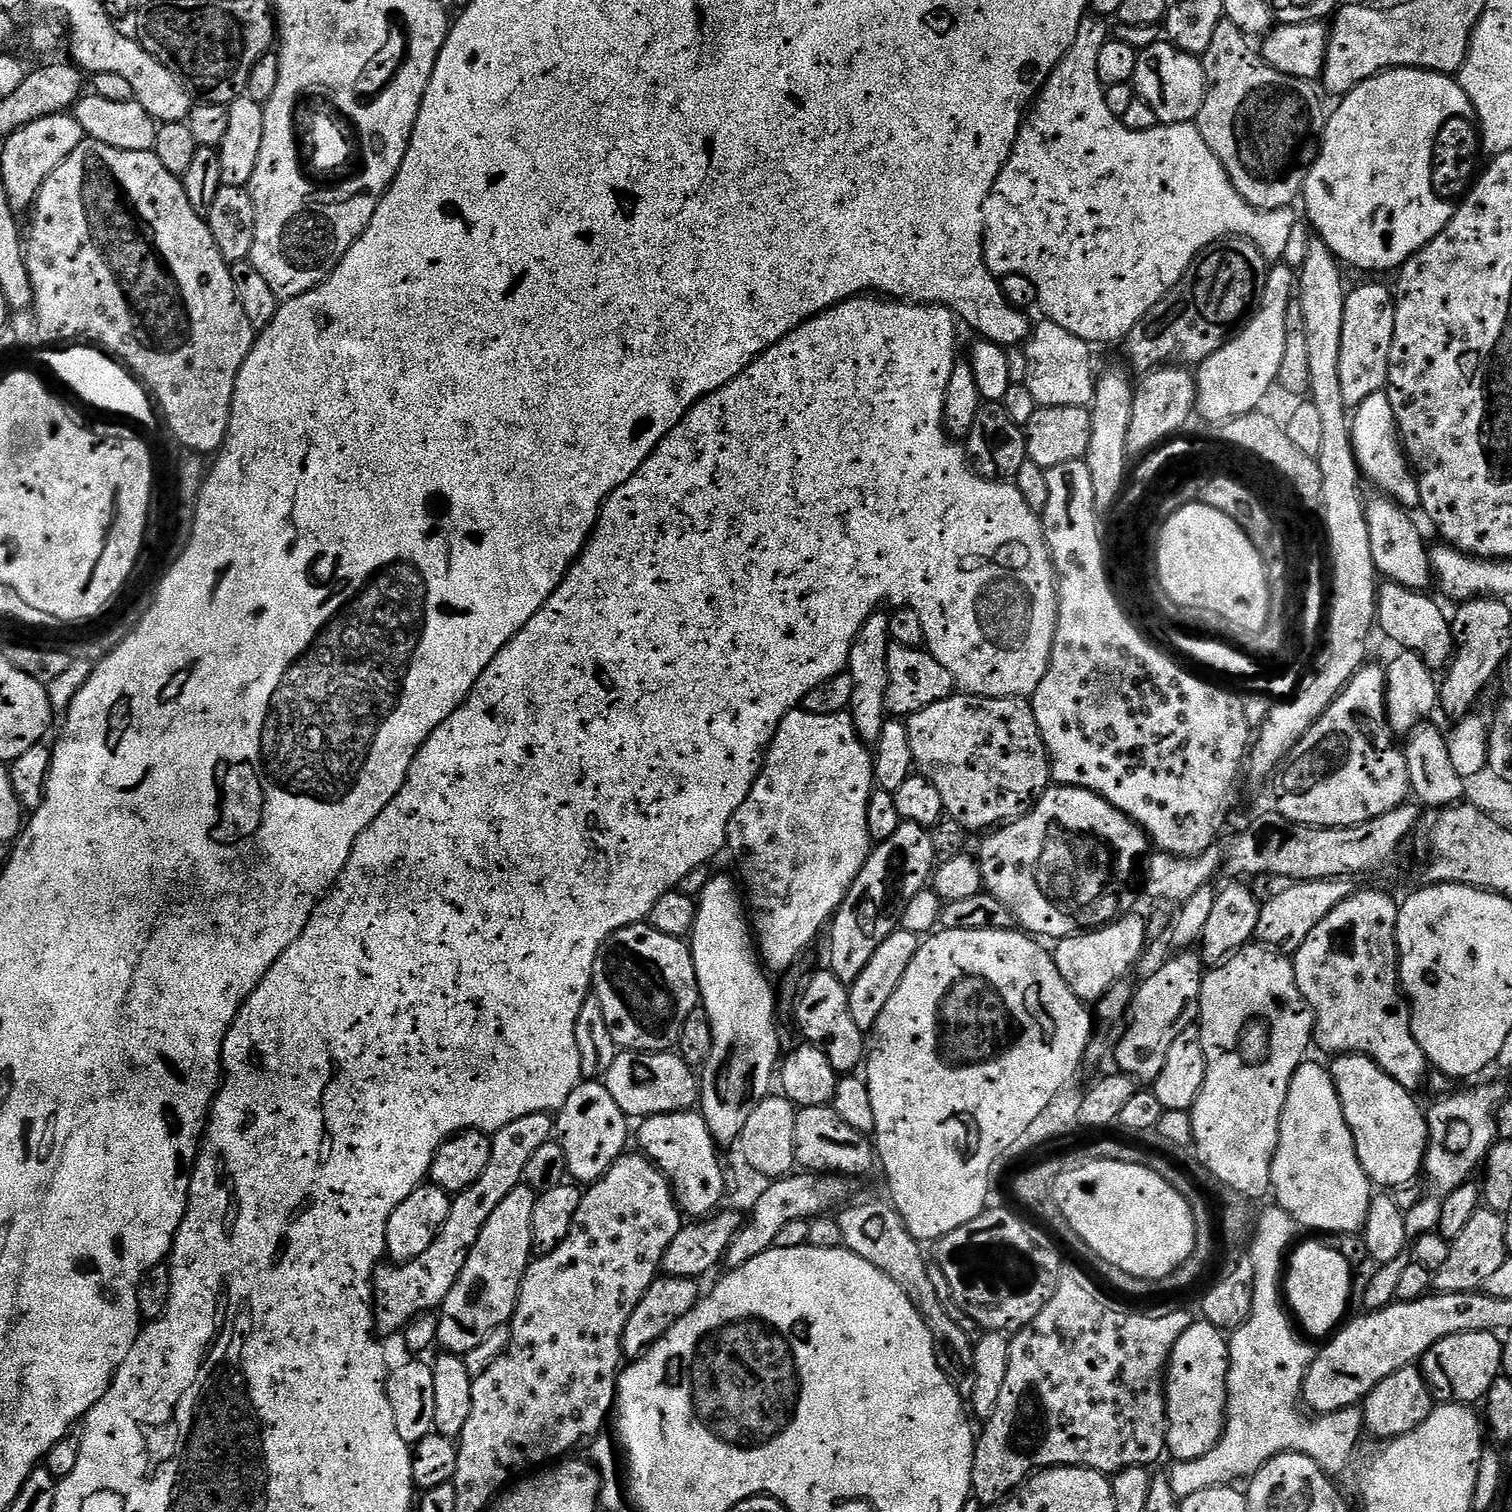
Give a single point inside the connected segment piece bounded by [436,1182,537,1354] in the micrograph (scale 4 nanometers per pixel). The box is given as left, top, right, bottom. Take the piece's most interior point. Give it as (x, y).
(484, 1298)

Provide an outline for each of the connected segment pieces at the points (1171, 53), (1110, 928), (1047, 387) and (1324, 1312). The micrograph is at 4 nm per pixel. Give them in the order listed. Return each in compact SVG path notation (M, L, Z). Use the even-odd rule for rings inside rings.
M1167 42L1149 43L1139 49L1136 57L1134 87L1139 99L1154 110L1161 124L1186 124L1200 115L1204 101L1204 65L1197 57L1178 50Z
M1121 915L1095 930L1066 936L1055 945L1054 959L1058 974L1062 974L1066 986L1070 986L1079 1000L1095 1002L1102 999L1139 962L1140 955L1144 952L1144 943L1148 940L1148 928L1144 925L1143 918L1136 915Z
M1046 318L1037 327L1036 325L1033 327L1024 350L1026 350L1024 383L1039 407L1091 405L1095 396L1096 381L1095 371L1092 372L1091 345Z
M1304 1244L1297 1252L1295 1249L1291 1253L1282 1288L1286 1293L1286 1304L1291 1315L1298 1324L1300 1319L1299 1327L1312 1336L1328 1338L1341 1327L1345 1319L1344 1311L1352 1296L1352 1268L1338 1249L1327 1248L1324 1244Z

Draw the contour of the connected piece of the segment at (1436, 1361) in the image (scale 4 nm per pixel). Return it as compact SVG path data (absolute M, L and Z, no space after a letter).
M1495 1332L1454 1334L1430 1346L1422 1361L1422 1371L1435 1399L1449 1404L1469 1406L1475 1405L1475 1400L1483 1401L1504 1366L1506 1348L1505 1345L1500 1345L1500 1340L1501 1337Z

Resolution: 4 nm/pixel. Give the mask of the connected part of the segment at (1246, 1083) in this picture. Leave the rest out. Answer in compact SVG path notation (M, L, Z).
M1249 942L1244 945L1240 951L1235 952L1232 957L1225 964L1219 964L1218 967L1211 969L1205 975L1204 981L1202 982L1202 994L1200 995L1200 1018L1198 1021L1198 1027L1200 1029L1200 1037L1202 1038L1202 1050L1206 1054L1206 1078L1202 1082L1202 1090L1198 1094L1198 1098L1194 1102L1194 1106L1190 1109L1192 1113L1192 1121L1194 1122L1194 1152L1200 1155L1200 1160L1203 1167L1210 1174L1214 1174L1214 1178L1218 1178L1220 1183L1230 1186L1230 1190L1238 1190L1238 1194L1248 1197L1249 1200L1253 1202L1259 1202L1264 1195L1269 1195L1272 1192L1272 1159L1276 1153L1276 1147L1278 1146L1278 1138L1280 1137L1280 1119L1282 1118L1282 1110L1286 1106L1286 1094L1290 1090L1290 1082L1294 1078L1294 1074L1298 1070L1300 1064L1305 1063L1306 1057L1304 1056L1308 1052L1308 1047L1311 1049L1314 1044L1314 1033L1316 1030L1316 1015L1312 1013L1312 1007L1306 1002L1306 998L1298 990L1298 982L1296 981L1296 965L1291 959L1288 960L1287 955L1281 954L1279 951L1273 950L1259 942Z

